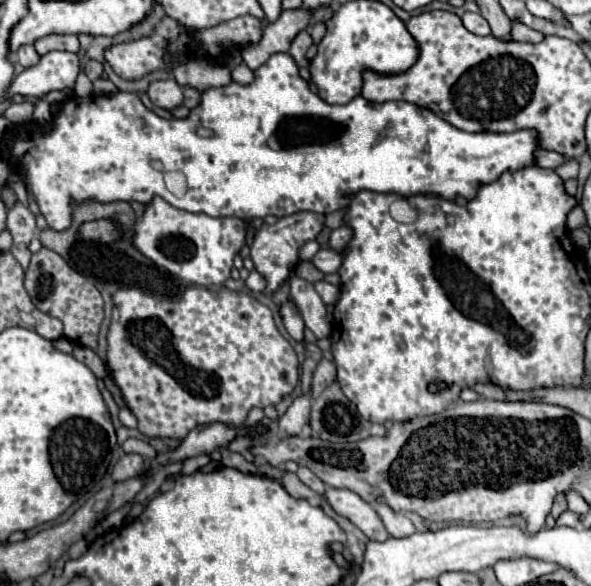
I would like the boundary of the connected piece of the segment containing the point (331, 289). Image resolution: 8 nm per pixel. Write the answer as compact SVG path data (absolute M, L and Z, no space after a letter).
M317 281L317 283L315 283L315 289L317 289L317 293L321 295L323 303L335 305L335 301L337 301L337 297L339 297L339 287L329 285L329 283L325 283L325 281Z

